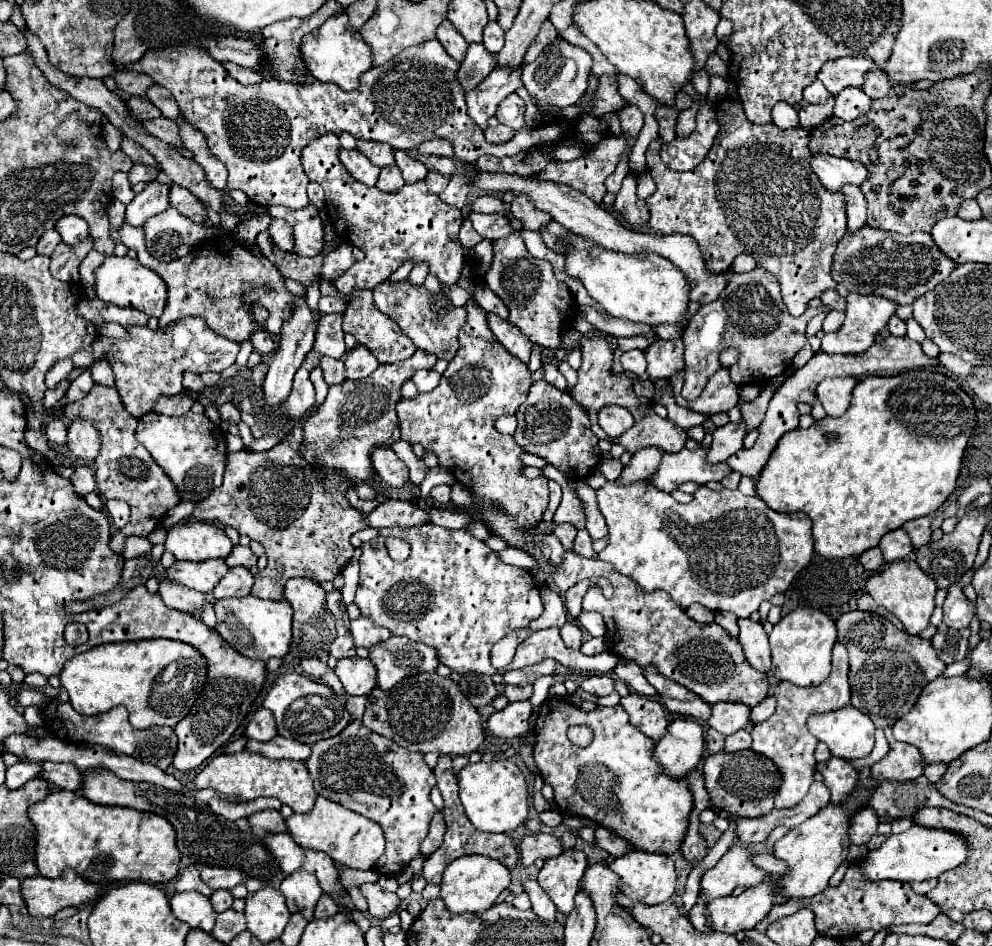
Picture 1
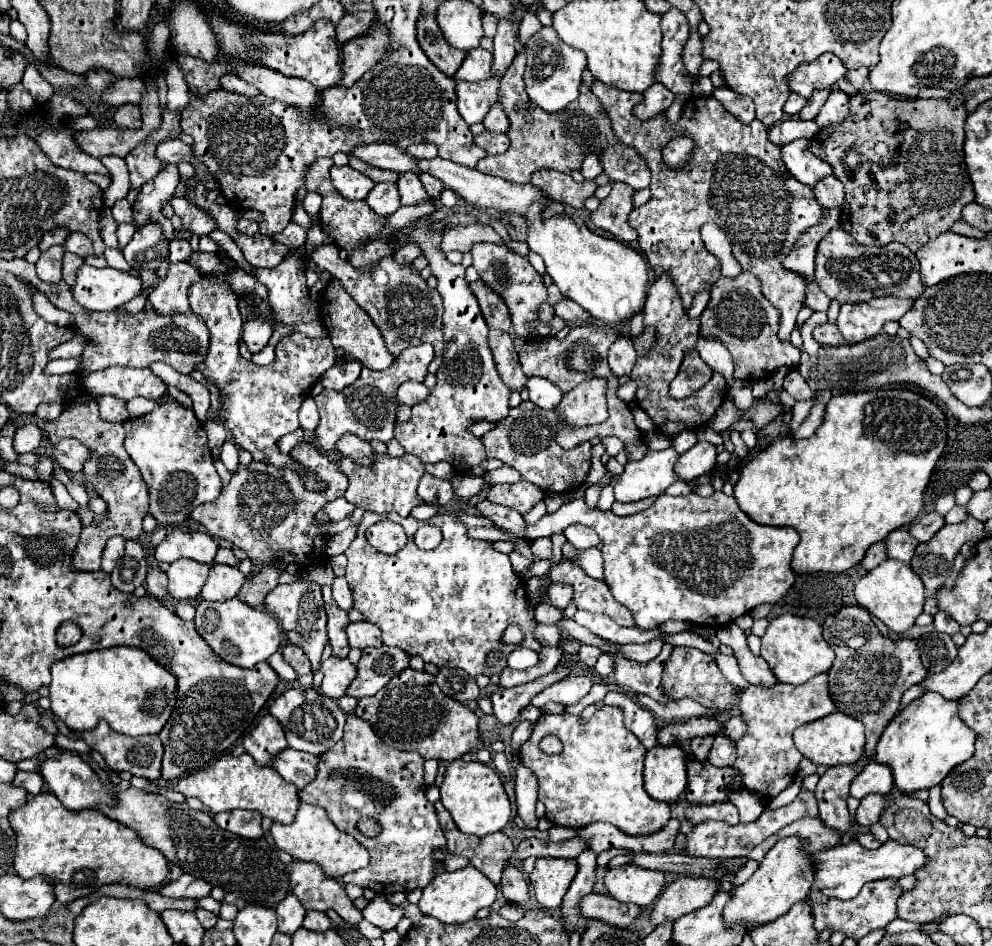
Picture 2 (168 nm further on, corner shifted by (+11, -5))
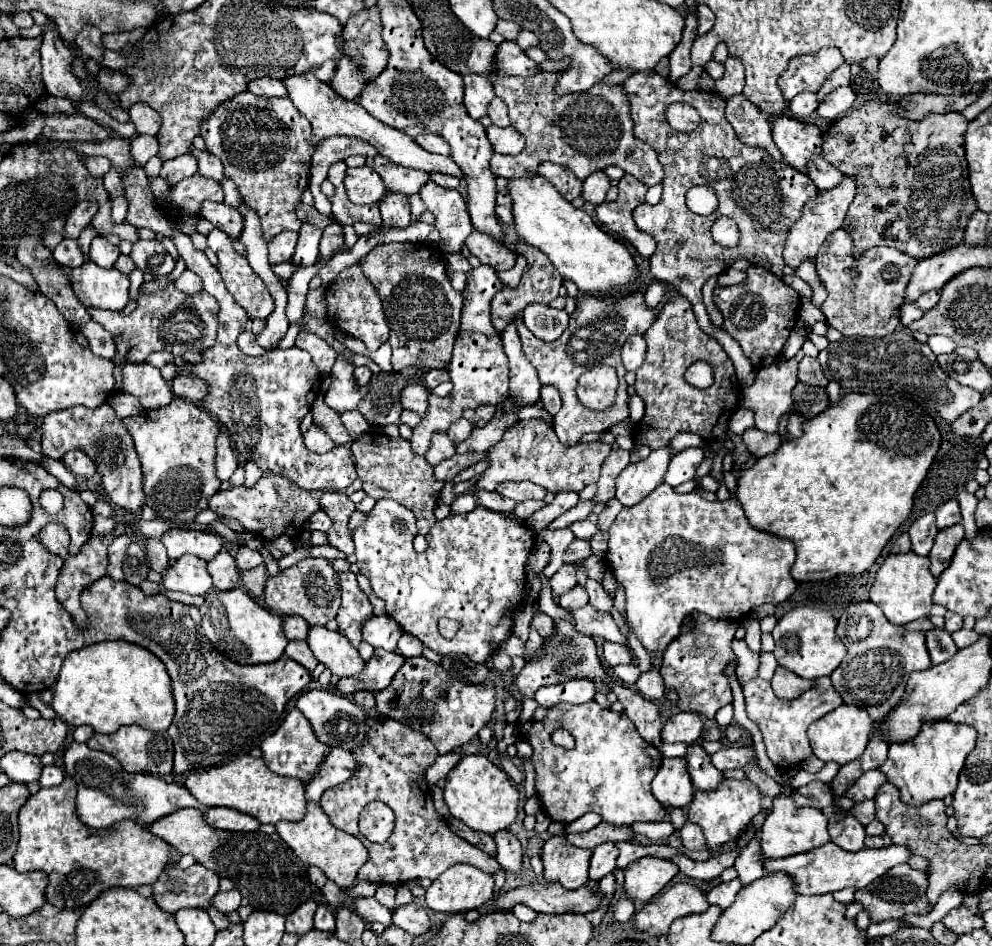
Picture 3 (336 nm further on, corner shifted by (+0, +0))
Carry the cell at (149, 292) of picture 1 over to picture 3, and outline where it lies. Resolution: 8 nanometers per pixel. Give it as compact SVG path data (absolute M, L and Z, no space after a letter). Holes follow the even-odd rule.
M87 261L71 269L71 285L85 307L121 311L129 303L129 279L117 269L103 269Z

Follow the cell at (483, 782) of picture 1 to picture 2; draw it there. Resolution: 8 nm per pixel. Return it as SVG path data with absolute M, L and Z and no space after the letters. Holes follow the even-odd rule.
M464 760L450 762L446 778L440 786L440 800L450 810L456 826L466 834L486 836L490 832L500 832L510 820L510 800L506 796L504 784L498 772L488 764Z

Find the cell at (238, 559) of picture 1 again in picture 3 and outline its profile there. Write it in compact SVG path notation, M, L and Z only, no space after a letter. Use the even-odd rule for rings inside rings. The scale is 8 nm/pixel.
M239 547L237 553L235 553L235 561L237 561L237 565L239 565L241 571L253 569L253 567L257 567L257 565L263 565L261 553L259 553L259 551L253 551L253 549L249 549L249 547Z

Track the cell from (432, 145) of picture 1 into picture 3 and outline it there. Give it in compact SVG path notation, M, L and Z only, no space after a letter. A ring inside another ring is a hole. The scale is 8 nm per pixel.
M419 135L419 137L415 137L415 141L425 149L425 151L429 151L429 153L439 153L439 155L451 155L451 151L449 151L449 147L447 147L447 141L443 139L443 137L439 137L439 135Z

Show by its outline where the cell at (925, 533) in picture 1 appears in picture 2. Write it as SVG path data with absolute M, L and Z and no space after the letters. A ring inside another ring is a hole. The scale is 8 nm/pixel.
M928 512L922 518L918 518L914 524L910 524L908 532L918 542L928 542L942 526L944 526L944 518L940 514L936 514L936 512Z

